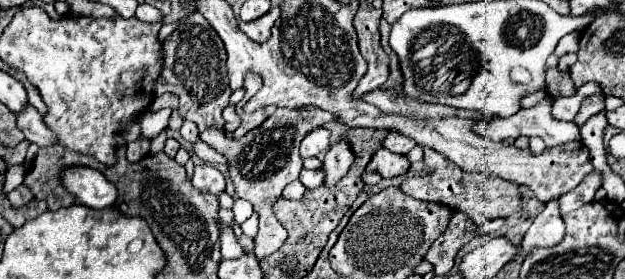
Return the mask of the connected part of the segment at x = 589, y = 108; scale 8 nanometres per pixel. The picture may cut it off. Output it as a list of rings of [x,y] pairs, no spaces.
[[[591,95],[591,97],[585,97],[581,101],[581,113],[575,117],[573,123],[577,125],[583,125],[591,115],[599,113],[599,111],[605,111],[605,105],[603,105],[603,97],[597,97],[597,95]]]

